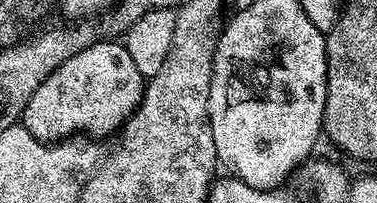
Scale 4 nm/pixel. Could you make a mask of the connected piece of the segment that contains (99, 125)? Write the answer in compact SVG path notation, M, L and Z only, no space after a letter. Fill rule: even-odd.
M114 39L100 40L81 54L73 54L37 86L21 123L33 138L44 142L58 142L76 134L107 136L114 128L122 129L142 104L144 87L145 78L129 58L129 50Z

